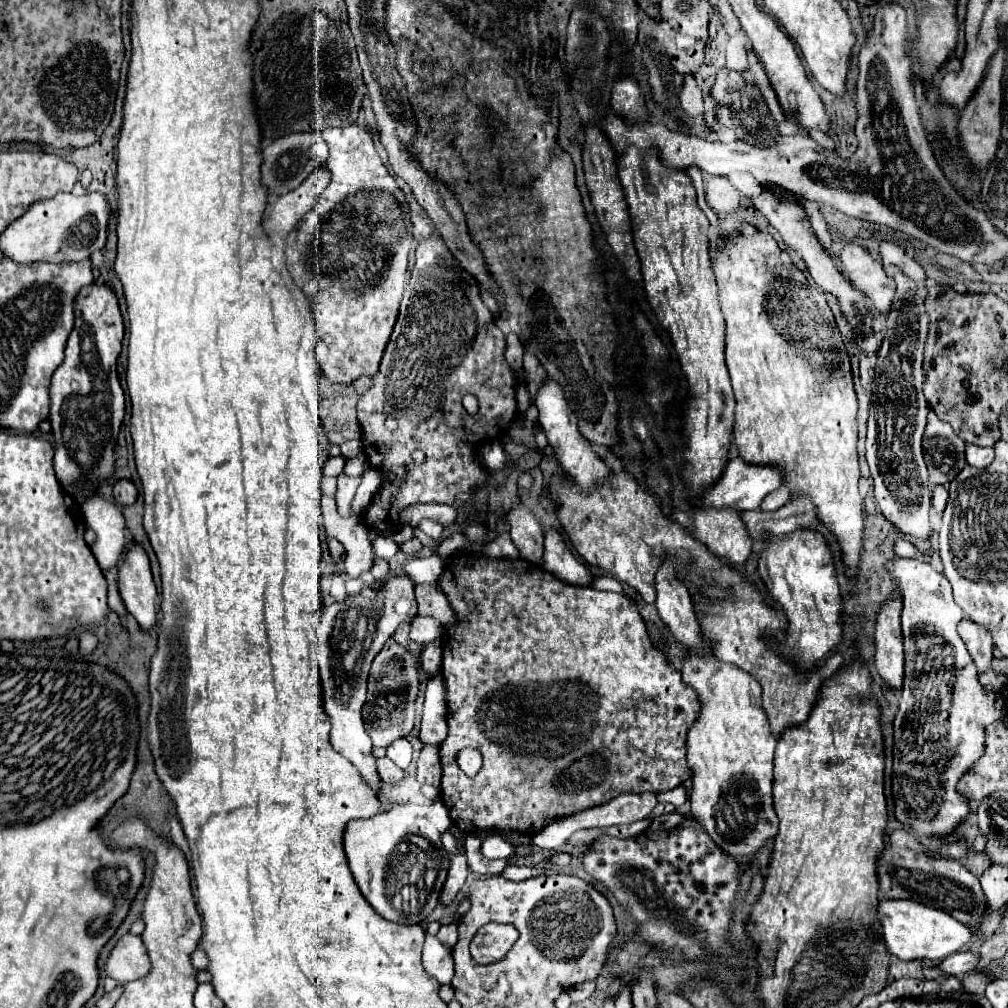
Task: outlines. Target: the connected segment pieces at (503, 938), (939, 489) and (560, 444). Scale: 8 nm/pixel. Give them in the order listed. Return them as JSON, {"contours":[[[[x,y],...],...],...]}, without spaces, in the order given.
{"contours":[[[[480,929],[470,943],[470,955],[476,963],[494,963],[510,951],[516,939],[516,929]]],[[[936,485],[934,495],[932,495],[932,507],[936,509],[938,515],[944,513],[944,509],[946,509],[946,501],[948,501],[948,491],[946,491],[946,487],[944,487],[944,485]]],[[[546,377],[534,397],[534,403],[538,407],[538,419],[540,419],[540,425],[548,437],[548,443],[556,449],[558,457],[560,457],[560,465],[562,469],[574,477],[574,481],[584,487],[584,489],[590,489],[594,487],[600,479],[604,479],[608,475],[608,465],[602,461],[602,457],[598,453],[594,453],[588,445],[588,441],[580,435],[578,431],[578,425],[576,425],[576,417],[572,415],[568,403],[566,403],[566,397],[562,395],[562,387],[558,387],[558,383],[554,383],[550,377]]]]}

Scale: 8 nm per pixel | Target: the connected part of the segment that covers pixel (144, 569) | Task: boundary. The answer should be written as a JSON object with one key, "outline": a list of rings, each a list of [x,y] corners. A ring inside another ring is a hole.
{"outline":[[[134,545],[122,555],[118,565],[118,589],[128,613],[138,621],[144,631],[158,625],[156,611],[156,585],[150,573],[150,563],[142,547]]]}

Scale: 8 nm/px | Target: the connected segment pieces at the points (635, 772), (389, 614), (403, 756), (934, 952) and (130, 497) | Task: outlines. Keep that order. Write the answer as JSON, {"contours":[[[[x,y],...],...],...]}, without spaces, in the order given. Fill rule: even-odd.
{"contours":[[[[456,553],[446,565],[438,581],[438,587],[444,591],[458,623],[444,625],[442,635],[442,667],[446,683],[446,707],[448,707],[448,737],[444,745],[440,743],[442,759],[442,803],[446,805],[452,821],[464,833],[480,831],[518,831],[524,835],[536,835],[542,827],[560,821],[564,817],[576,815],[598,805],[608,803],[620,793],[660,793],[678,787],[690,777],[686,765],[686,731],[698,717],[698,699],[690,687],[682,685],[680,671],[672,669],[666,663],[666,657],[652,647],[646,625],[636,611],[636,605],[622,593],[606,593],[592,587],[574,587],[558,581],[554,575],[544,575],[544,571],[532,567],[524,559],[506,559],[506,557],[486,557],[476,553]],[[464,747],[474,747],[482,753],[484,765],[480,773],[472,779],[466,779],[462,769],[456,769],[456,755]]],[[[396,575],[388,577],[382,583],[374,599],[364,599],[362,595],[356,595],[324,607],[322,621],[316,629],[318,667],[324,683],[324,703],[326,713],[332,721],[330,743],[340,755],[344,755],[348,761],[354,763],[354,767],[358,767],[360,775],[374,791],[378,791],[378,773],[374,767],[376,759],[370,755],[372,741],[364,731],[360,715],[366,701],[368,669],[384,643],[396,633],[398,625],[402,621],[410,621],[412,617],[416,617],[414,583],[408,577]]],[[[394,741],[392,745],[388,745],[386,749],[386,757],[392,759],[400,769],[406,769],[412,761],[412,745],[410,741]]],[[[880,899],[876,909],[886,949],[890,955],[896,955],[902,961],[944,959],[946,955],[964,949],[964,945],[970,941],[970,929],[966,925],[948,913],[926,907],[922,903],[910,899]]],[[[126,479],[116,481],[116,485],[114,485],[114,503],[116,505],[128,507],[128,505],[132,505],[136,501],[136,495],[138,495],[136,487],[130,481],[126,481]]]]}

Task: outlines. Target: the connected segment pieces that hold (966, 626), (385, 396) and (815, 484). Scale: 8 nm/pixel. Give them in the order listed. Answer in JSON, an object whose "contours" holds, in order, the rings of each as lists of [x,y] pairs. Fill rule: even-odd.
{"contours":[[[[970,619],[960,621],[958,633],[960,633],[962,641],[966,643],[968,653],[972,655],[978,671],[986,671],[992,661],[992,645],[994,645],[992,635],[982,625],[976,625]]],[[[432,253],[430,263],[422,269],[414,271],[410,279],[410,287],[400,303],[400,317],[396,321],[394,333],[384,351],[380,371],[374,375],[374,385],[370,391],[362,395],[358,401],[358,421],[364,427],[364,453],[370,459],[370,465],[380,469],[386,479],[378,493],[374,495],[372,505],[364,513],[364,521],[378,531],[388,531],[398,523],[398,513],[412,503],[448,503],[452,507],[460,507],[470,499],[470,489],[480,487],[488,479],[488,471],[478,463],[478,457],[472,457],[472,441],[482,441],[486,435],[494,435],[496,429],[502,429],[504,423],[510,425],[510,413],[516,413],[516,375],[508,367],[504,359],[504,335],[494,325],[488,307],[480,299],[480,289],[468,285],[466,273],[458,267],[450,267],[442,261],[452,255]],[[446,279],[456,279],[456,289],[442,289]],[[472,393],[480,401],[478,413],[498,413],[490,417],[490,425],[478,427],[478,415],[468,415],[462,407],[462,397]],[[394,413],[398,417],[398,427],[394,431],[384,429],[384,417]],[[414,449],[422,449],[426,453],[426,461],[422,465],[414,465],[410,453]],[[384,499],[388,501],[388,517],[384,519]]],[[[756,231],[750,237],[738,233],[730,237],[720,237],[716,241],[710,241],[710,259],[712,259],[712,271],[718,283],[718,303],[720,311],[726,319],[726,367],[732,379],[734,387],[734,397],[736,397],[736,425],[734,425],[734,443],[740,451],[740,457],[746,463],[756,463],[756,465],[778,465],[782,473],[786,475],[784,485],[790,487],[794,493],[806,493],[812,497],[816,509],[818,509],[818,519],[826,523],[834,535],[838,537],[844,553],[844,561],[848,565],[848,573],[854,571],[854,565],[858,563],[858,553],[862,551],[862,531],[864,531],[864,509],[862,509],[862,497],[858,491],[858,455],[856,455],[856,393],[852,385],[852,371],[850,371],[850,359],[844,349],[840,331],[834,323],[834,315],[826,303],[826,297],[816,285],[810,285],[806,275],[792,263],[790,255],[778,247],[776,239],[770,233]]]]}

